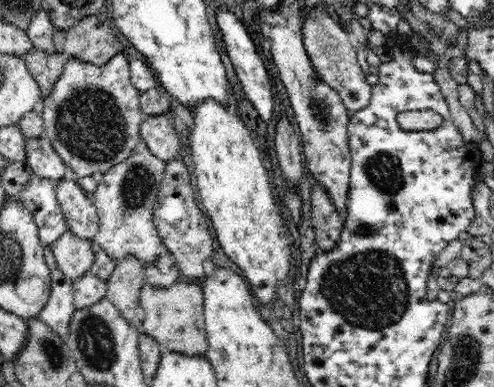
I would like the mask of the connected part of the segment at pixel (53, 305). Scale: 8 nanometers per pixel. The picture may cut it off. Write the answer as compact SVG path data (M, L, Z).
M49 245L44 247L44 254L50 269L50 296L39 311L38 318L64 339L68 334L73 313L76 311L73 281L66 278L57 267L54 253Z

